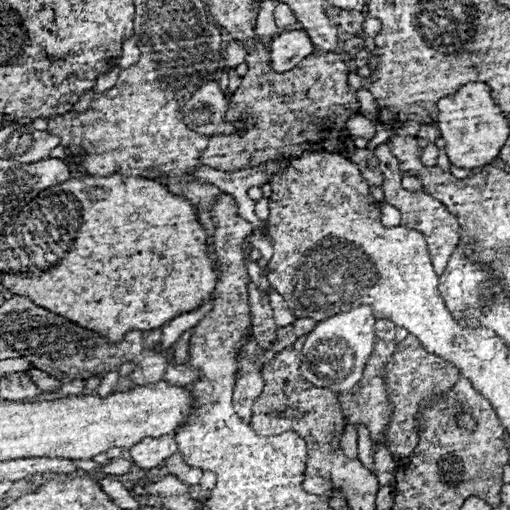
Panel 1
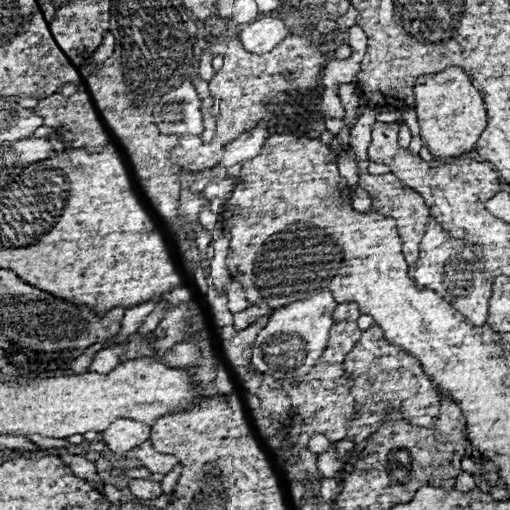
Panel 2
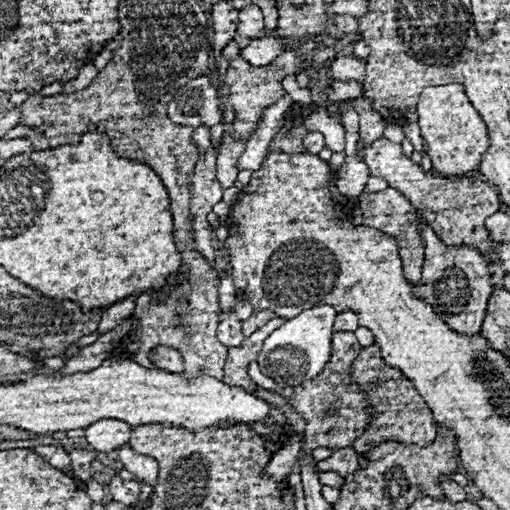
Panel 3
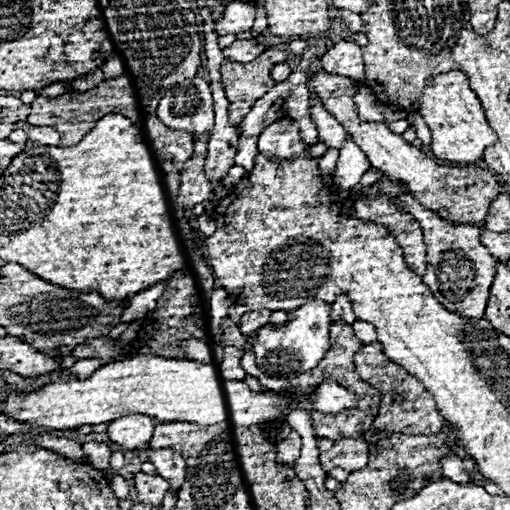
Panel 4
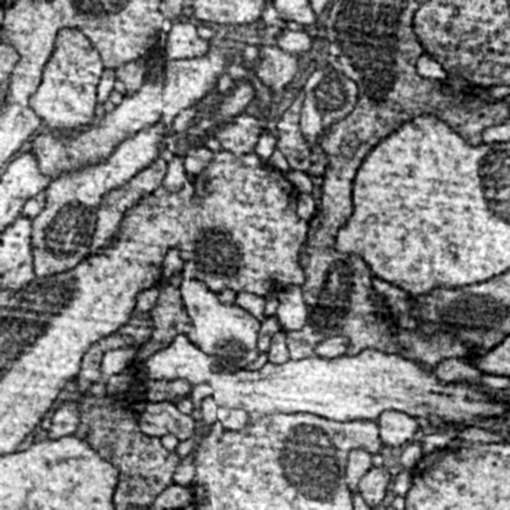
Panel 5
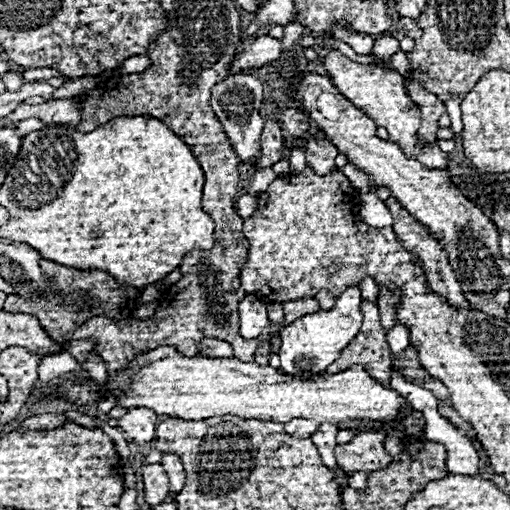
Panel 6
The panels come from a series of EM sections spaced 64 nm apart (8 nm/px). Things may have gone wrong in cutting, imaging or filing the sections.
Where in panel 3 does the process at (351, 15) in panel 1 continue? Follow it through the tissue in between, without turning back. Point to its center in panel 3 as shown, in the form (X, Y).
(346, 24)

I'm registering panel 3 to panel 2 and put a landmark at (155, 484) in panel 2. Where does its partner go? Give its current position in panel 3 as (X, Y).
(134, 483)

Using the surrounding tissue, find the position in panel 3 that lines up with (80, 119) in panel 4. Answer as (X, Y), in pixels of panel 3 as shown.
(65, 123)

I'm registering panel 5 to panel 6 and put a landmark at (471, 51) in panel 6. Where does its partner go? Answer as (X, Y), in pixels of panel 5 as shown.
(96, 10)

